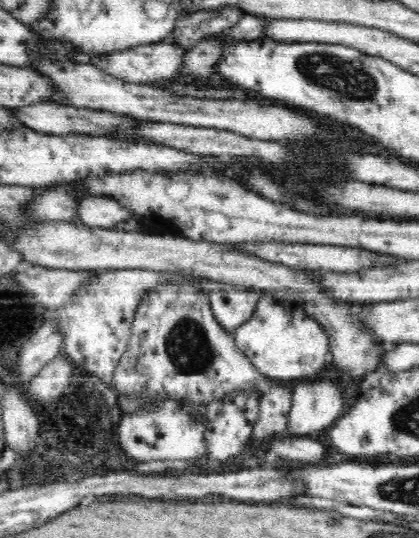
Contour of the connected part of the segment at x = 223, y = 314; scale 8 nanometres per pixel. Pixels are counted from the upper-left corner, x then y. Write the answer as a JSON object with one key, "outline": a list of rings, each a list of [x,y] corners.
{"outline":[[[226,285],[225,290],[212,291],[208,296],[216,322],[224,332],[233,334],[251,321],[260,293],[255,289],[238,289]]]}

